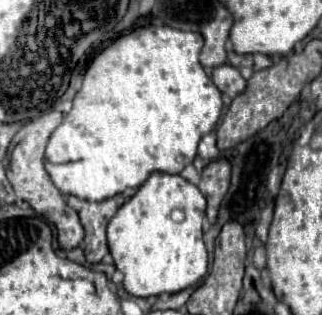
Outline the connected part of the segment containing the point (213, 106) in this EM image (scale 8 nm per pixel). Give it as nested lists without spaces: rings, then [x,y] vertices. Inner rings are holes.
[[[141,27],[103,49],[87,67],[83,87],[73,99],[73,109],[47,143],[45,169],[55,187],[65,195],[103,201],[123,193],[127,187],[141,187],[155,171],[177,175],[193,163],[201,137],[215,129],[223,109],[221,91],[199,63],[201,49],[203,37],[199,33],[173,27]]]

